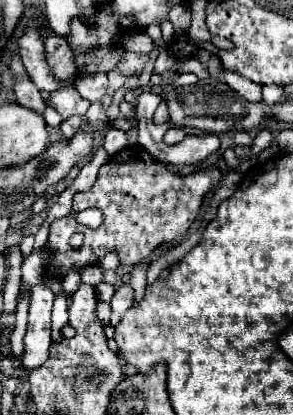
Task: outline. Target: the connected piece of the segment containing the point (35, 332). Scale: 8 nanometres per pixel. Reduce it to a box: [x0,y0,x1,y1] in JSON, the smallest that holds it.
[21,289,55,371]

